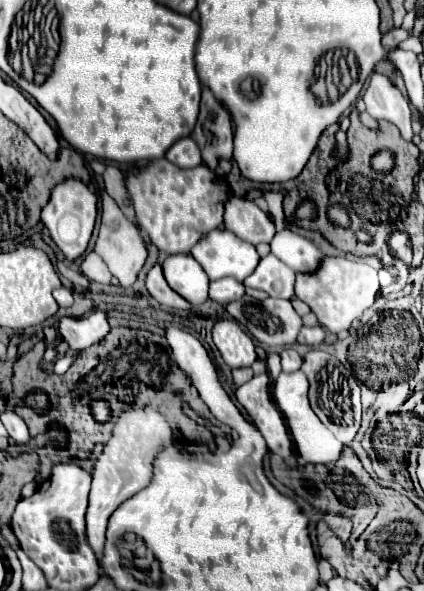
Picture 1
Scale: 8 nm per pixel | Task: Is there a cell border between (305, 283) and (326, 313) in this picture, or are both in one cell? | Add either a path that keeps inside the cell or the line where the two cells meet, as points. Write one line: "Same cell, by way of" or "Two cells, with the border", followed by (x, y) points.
Same cell, by way of (324, 294)

